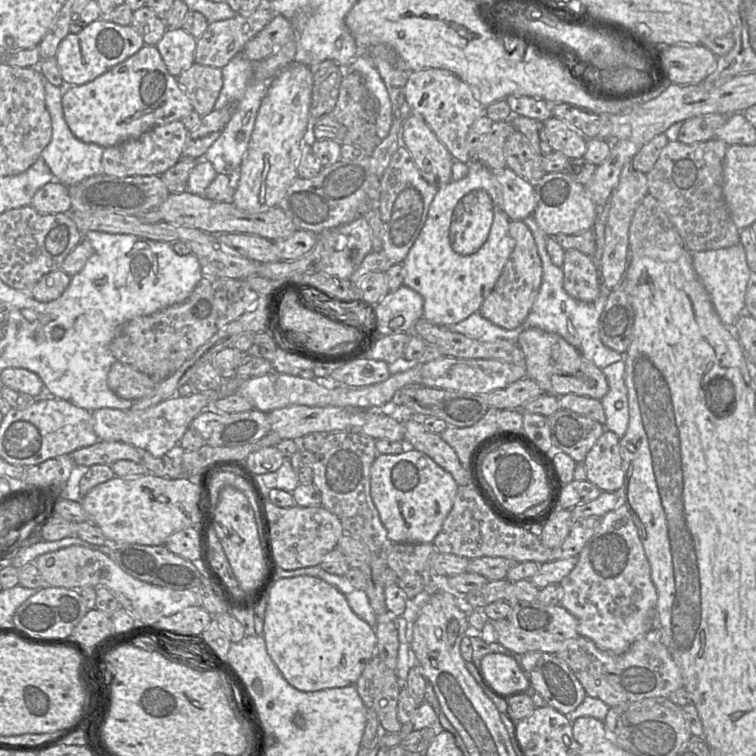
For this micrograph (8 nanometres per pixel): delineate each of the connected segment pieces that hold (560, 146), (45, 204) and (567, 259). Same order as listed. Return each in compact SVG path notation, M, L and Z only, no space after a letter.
M551 116L544 121L544 130L549 145L570 158L582 158L587 150L587 140L559 118Z
M54 179L36 191L30 205L41 214L68 213L72 207L69 187Z
M577 249L566 250L562 269L563 286L568 295L585 303L592 303L598 298L602 281L592 257Z

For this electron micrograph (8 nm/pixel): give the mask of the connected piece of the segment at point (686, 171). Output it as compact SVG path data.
M717 138L694 144L669 141L654 167L647 173L648 193L668 215L690 252L729 248L740 242L741 230L733 222L723 196L723 166L728 146Z

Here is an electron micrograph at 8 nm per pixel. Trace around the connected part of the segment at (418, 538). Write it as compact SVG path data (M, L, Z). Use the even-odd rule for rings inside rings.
M407 446L407 450L401 454L378 454L370 469L371 483L370 494L373 503L379 513L380 520L388 532L388 537L393 543L433 543L435 537L440 532L444 520L452 509L456 493L458 491L458 484L453 476L440 467L431 457L425 453L418 451L412 447Z

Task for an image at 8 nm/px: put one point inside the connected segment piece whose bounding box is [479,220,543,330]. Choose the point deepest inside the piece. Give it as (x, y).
(508, 304)

